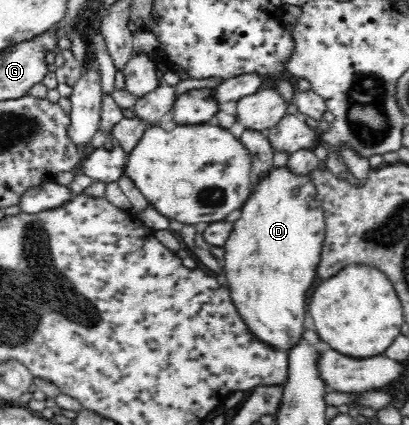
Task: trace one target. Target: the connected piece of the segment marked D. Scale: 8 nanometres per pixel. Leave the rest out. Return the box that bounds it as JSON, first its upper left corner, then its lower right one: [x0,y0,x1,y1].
[222,165,325,351]

